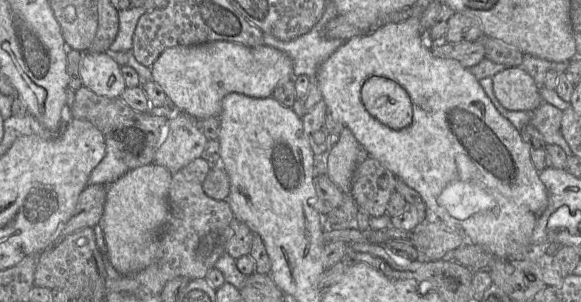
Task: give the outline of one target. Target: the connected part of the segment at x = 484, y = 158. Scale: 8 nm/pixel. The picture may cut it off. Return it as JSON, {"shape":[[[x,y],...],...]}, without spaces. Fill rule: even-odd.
{"shape":[[[409,17],[403,22],[388,23],[347,40],[319,66],[315,79],[327,113],[353,133],[370,157],[416,190],[429,213],[459,226],[466,235],[465,243],[479,245],[497,259],[529,261],[538,268],[539,278],[546,286],[561,286],[563,277],[559,273],[558,262],[554,256],[547,254],[547,245],[531,243],[535,224],[548,206],[547,190],[531,161],[520,131],[499,113],[469,69],[456,60],[434,56],[421,35],[419,18]],[[373,76],[392,80],[408,93],[413,111],[409,126],[391,129],[365,109],[361,89]]]}

